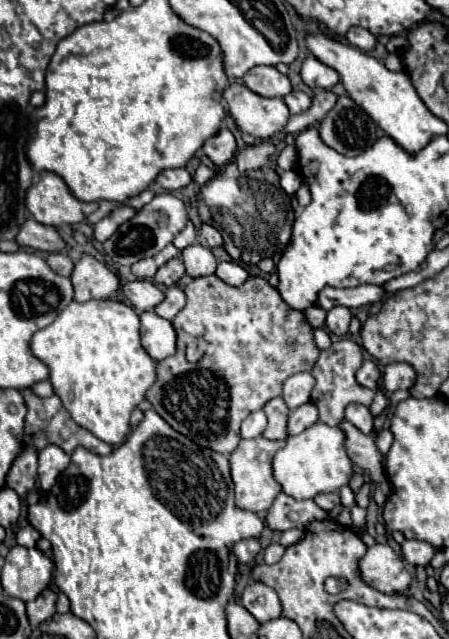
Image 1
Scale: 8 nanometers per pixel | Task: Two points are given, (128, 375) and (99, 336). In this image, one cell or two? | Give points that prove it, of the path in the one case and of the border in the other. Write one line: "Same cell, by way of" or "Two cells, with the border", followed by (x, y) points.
Same cell, by way of (113, 353)

